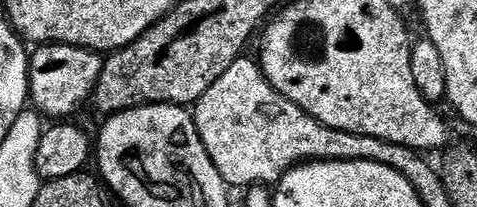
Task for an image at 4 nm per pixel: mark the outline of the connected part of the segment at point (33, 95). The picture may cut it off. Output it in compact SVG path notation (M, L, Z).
M51 43L48 45L41 45L36 48L37 51L34 53L30 59L27 59L27 99L31 102L32 110L40 112L42 116L48 117L50 115L51 120L53 121L61 121L64 120L66 117L64 115L69 115L72 113L73 110L76 109L77 106L80 105L81 102L88 100L90 98L91 92L93 90L93 84L97 81L97 75L101 71L101 65L103 62L102 56L100 54L88 51L86 47L72 47L71 45L67 45L66 43Z

